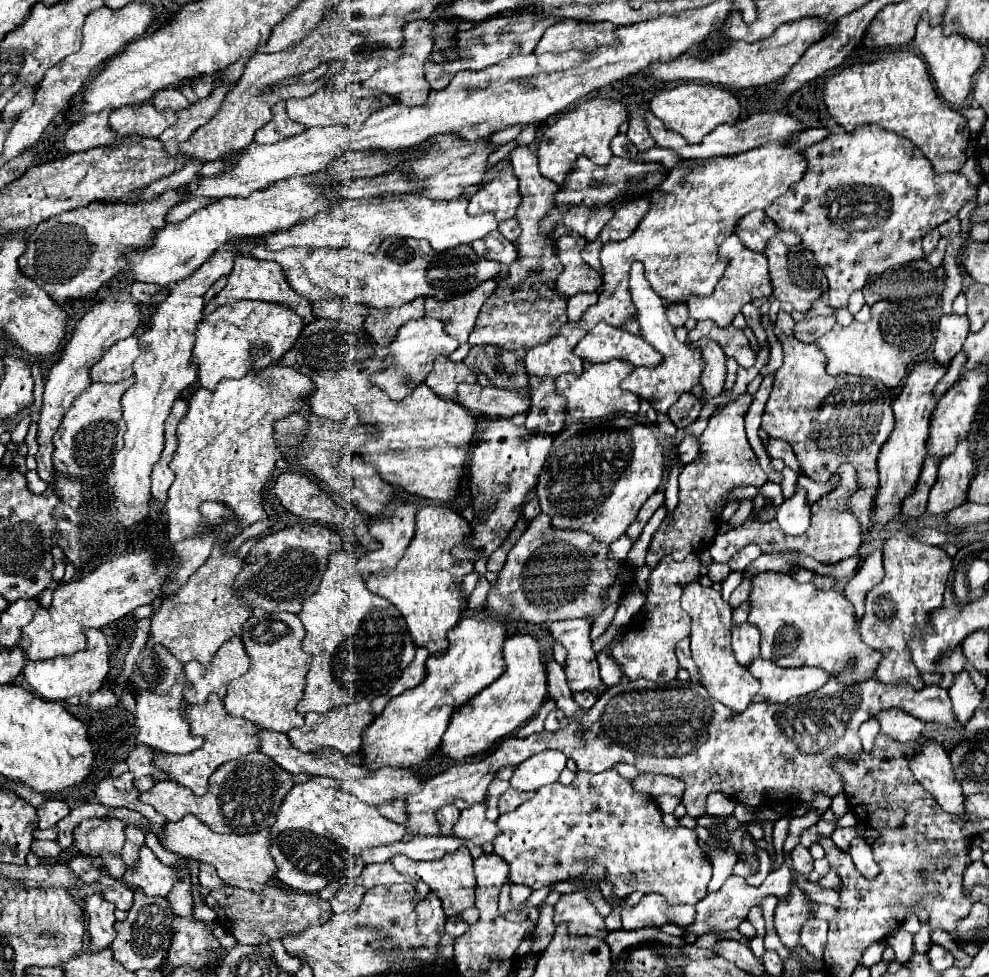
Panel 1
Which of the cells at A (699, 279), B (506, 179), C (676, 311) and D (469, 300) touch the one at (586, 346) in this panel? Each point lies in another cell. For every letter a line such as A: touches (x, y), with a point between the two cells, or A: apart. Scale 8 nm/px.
A: touches (604, 322)
B: apart
C: apart
D: apart

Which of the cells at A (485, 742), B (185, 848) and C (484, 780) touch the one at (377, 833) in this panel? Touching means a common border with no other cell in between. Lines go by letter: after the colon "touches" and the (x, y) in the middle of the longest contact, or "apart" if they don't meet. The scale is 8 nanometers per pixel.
A: apart
B: touches (271, 855)
C: touches (404, 831)

